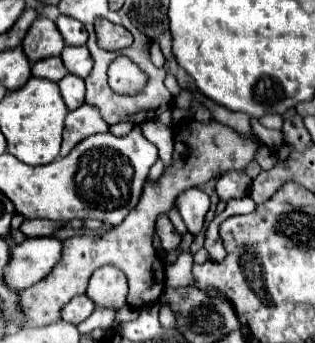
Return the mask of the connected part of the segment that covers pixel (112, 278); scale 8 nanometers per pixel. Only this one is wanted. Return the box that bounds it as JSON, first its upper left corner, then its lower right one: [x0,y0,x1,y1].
[87,265,127,309]

